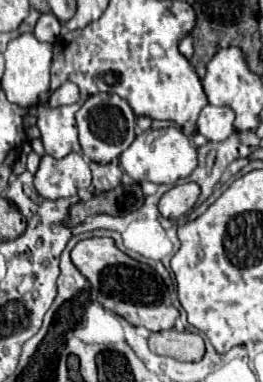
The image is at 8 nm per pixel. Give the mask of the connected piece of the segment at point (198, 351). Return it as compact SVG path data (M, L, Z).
M163 330L149 336L149 348L155 354L171 356L181 362L197 362L205 354L205 344L199 334Z

